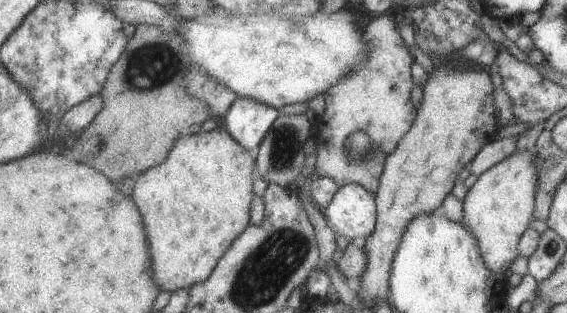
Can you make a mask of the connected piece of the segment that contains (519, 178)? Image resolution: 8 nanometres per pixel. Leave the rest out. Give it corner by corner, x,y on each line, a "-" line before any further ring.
535,147
533,150
516,150
512,157
487,169
478,176
463,201
464,219
460,223
476,237
486,267
498,277
506,274
510,263
520,255
520,238
533,221
538,189
538,157
534,150

